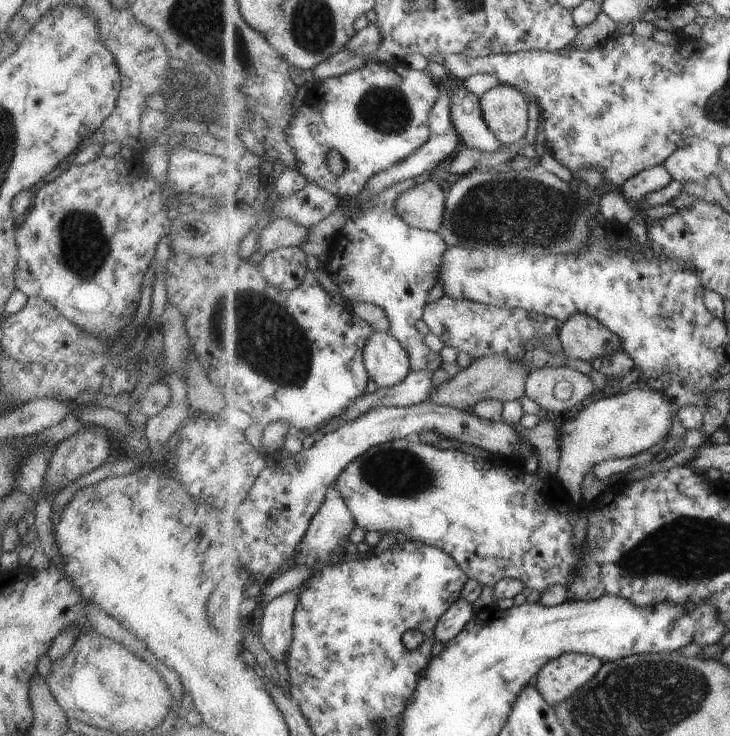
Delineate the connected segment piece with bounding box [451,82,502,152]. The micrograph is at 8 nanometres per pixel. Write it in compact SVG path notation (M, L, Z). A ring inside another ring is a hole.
M463 82L452 92L452 119L455 123L457 132L463 142L470 148L476 148L485 152L493 152L501 146L502 142L495 136L492 129L489 128L484 117L482 109L482 97L471 92Z

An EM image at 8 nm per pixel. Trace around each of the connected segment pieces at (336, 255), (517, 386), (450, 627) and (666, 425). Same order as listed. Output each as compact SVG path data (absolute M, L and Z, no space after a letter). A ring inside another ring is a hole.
M419 178L405 179L392 184L385 190L378 192L367 202L363 201L356 206L343 229L335 236L333 245L329 252L329 258L324 265L325 272L329 278L337 284L341 294L345 295L352 304L356 302L371 302L379 306L388 317L390 322L390 333L403 345L409 353L412 371L434 371L442 368L444 363L442 354L433 352L425 342L423 334L415 328L417 320L424 318L427 308L427 296L431 288L438 284L440 266L443 263L443 256L448 249L448 244L438 231L424 231L411 226L406 220L399 216L396 209L396 198L401 192L412 189Z
M487 355L475 359L471 366L460 370L455 377L450 377L431 391L427 401L447 405L459 410L471 410L479 401L495 399L501 404L514 401L526 395L526 380L529 369L524 363L514 361L503 355Z
M459 599L443 616L435 627L436 640L446 645L465 630L473 617L480 617L473 610L473 604Z
M651 388L633 389L626 393L617 392L611 397L600 398L598 401L580 410L574 418L566 420L561 425L560 450L561 460L559 467L559 480L561 484L573 494L573 500L584 505L582 486L586 475L593 470L603 460L613 460L613 458L631 458L641 454L643 450L655 446L657 442L665 439L671 426L673 426L673 416L677 416L679 408L669 400L662 392Z

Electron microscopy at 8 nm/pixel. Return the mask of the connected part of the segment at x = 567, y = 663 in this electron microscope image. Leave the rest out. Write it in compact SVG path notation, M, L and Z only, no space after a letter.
M563 653L544 664L536 676L536 687L550 705L555 706L584 687L603 666L598 656Z

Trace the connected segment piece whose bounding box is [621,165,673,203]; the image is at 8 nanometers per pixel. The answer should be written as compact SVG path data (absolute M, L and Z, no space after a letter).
M659 165L649 170L644 170L636 174L632 179L622 186L621 193L625 195L628 201L638 203L648 194L663 190L673 181L673 176L665 168L665 165Z

